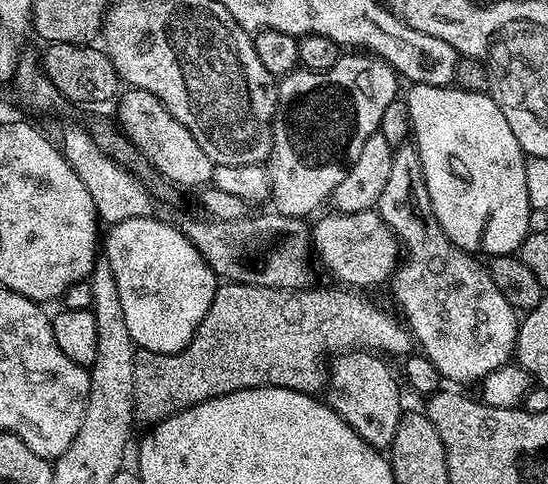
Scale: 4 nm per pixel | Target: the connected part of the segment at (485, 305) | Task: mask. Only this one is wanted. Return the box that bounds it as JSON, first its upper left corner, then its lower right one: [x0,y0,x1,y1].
[377,143,519,381]

